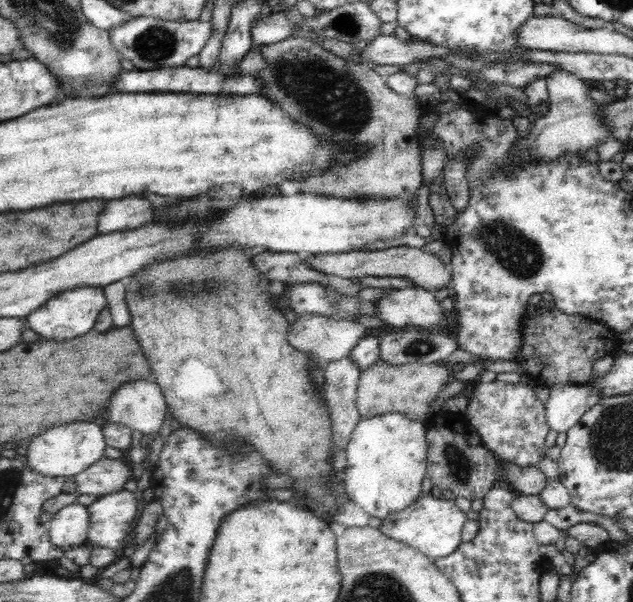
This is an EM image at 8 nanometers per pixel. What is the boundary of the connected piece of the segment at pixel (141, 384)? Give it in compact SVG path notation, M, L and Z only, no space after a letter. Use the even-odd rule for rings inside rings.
M131 380L119 384L108 405L109 422L119 422L142 435L158 434L168 406L155 380Z

